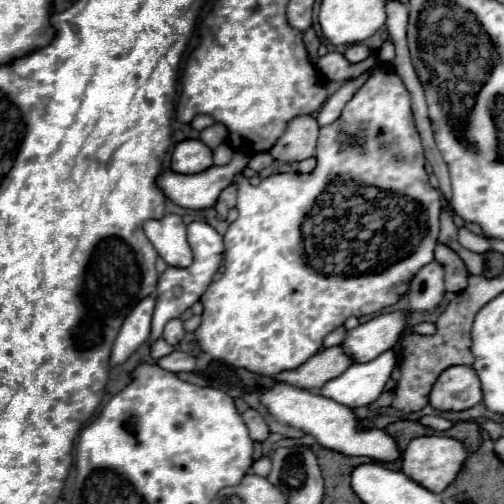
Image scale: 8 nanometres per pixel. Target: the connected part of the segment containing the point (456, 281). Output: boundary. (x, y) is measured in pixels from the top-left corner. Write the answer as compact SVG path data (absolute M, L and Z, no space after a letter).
M438 245L436 247L436 261L444 267L446 273L446 289L448 291L462 291L466 289L468 283L468 269L464 265L464 261L446 245Z

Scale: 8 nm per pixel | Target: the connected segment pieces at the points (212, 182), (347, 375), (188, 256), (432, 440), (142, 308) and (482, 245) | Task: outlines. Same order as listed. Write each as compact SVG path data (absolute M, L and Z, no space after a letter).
M234 153L230 165L210 167L206 173L182 175L170 169L162 171L156 179L158 189L176 205L186 209L208 209L214 207L218 195L224 187L228 187L238 171L242 171L248 163L244 153Z
M390 349L382 355L378 355L374 361L368 361L366 365L352 363L340 377L330 379L320 389L320 395L328 397L340 405L346 405L350 409L370 405L384 391L384 385L390 379L390 373L392 373L396 361L398 361L398 357Z
M170 213L162 219L148 219L144 231L168 265L188 267L192 263L192 249L186 241L186 225L180 215Z
M444 435L416 437L408 443L408 447L402 455L402 473L408 475L418 485L422 485L424 489L428 489L432 493L440 493L454 481L454 477L458 475L458 469L462 467L466 457L468 457L468 453L464 451L462 443L452 437L444 437Z
M146 297L142 299L126 317L114 347L110 355L110 365L120 365L124 363L142 343L146 343L150 335L150 321L152 321L152 311L154 311L154 299Z
M460 227L458 229L458 241L462 247L474 251L474 253L486 253L490 249L490 243L486 237L480 237L480 235L474 235L472 231L468 231L466 227Z

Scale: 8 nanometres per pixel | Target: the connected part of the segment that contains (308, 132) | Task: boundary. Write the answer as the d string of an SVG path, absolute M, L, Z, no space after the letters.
M298 115L288 123L284 135L268 151L278 161L302 161L316 153L318 123L312 115Z

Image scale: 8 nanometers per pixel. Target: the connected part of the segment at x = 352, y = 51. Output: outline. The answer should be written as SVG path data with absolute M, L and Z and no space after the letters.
M354 45L354 47L350 47L348 51L346 51L346 59L348 61L362 61L362 59L366 59L370 55L370 49L368 47L364 47L364 45Z

